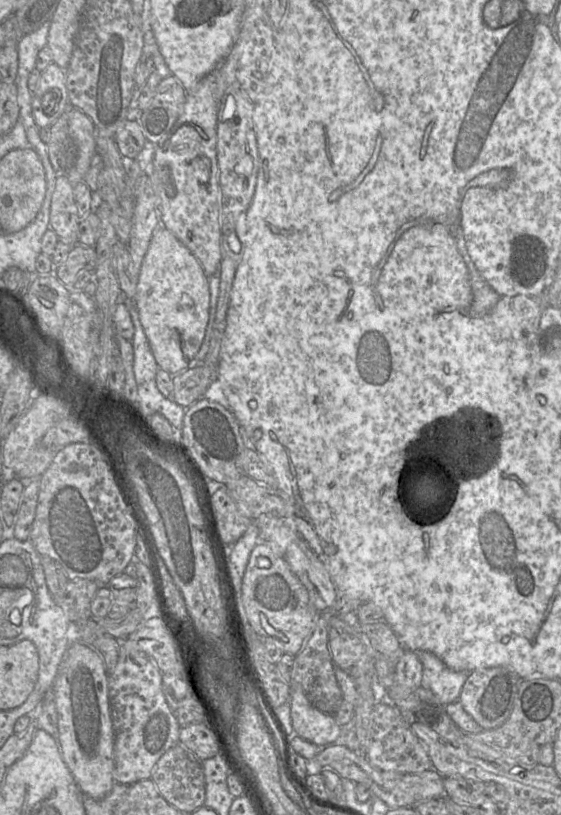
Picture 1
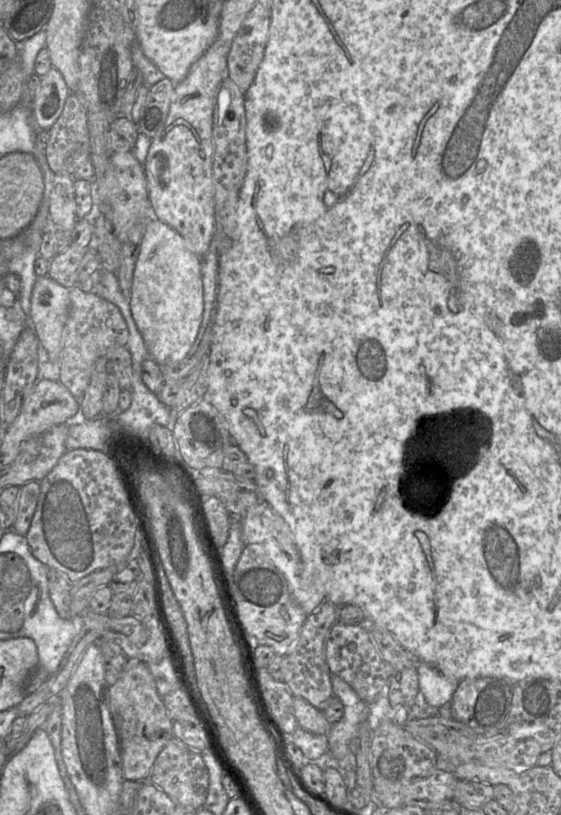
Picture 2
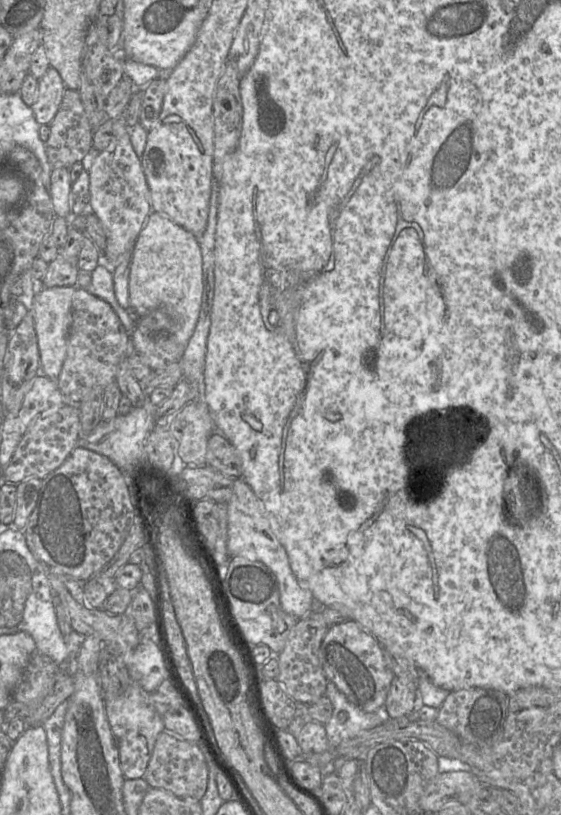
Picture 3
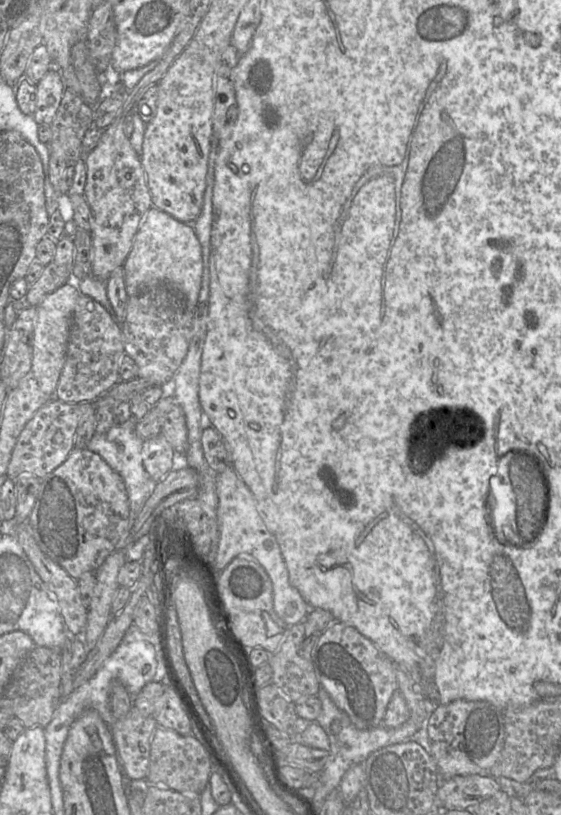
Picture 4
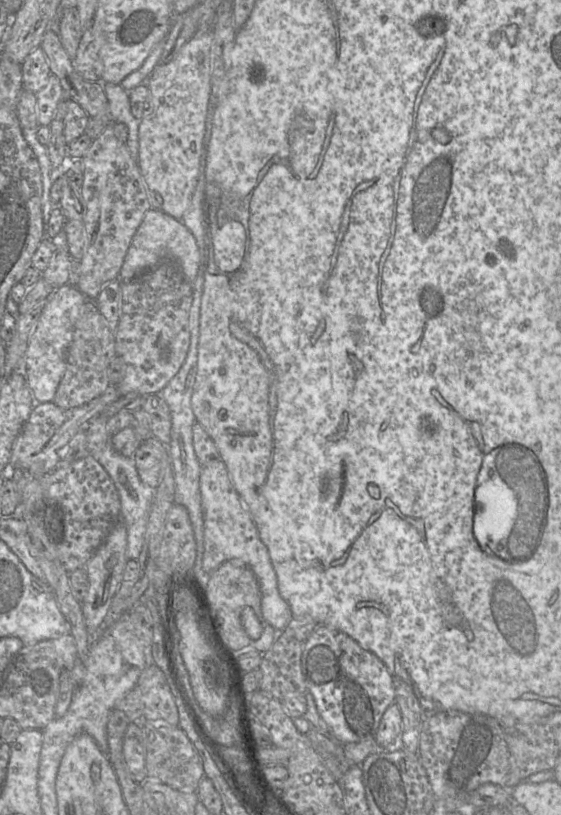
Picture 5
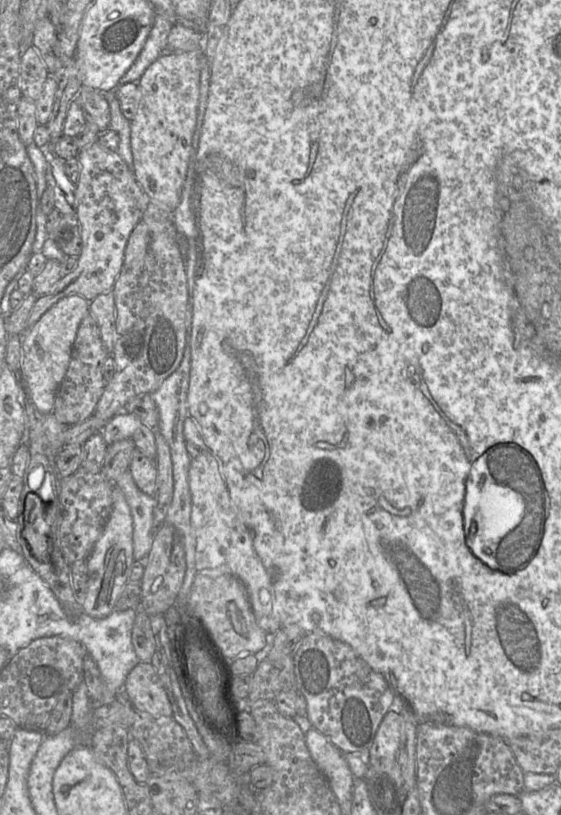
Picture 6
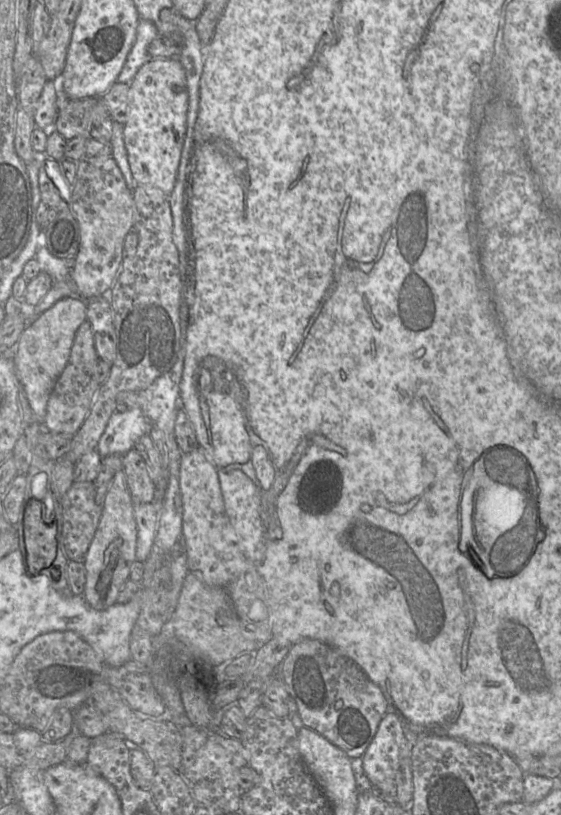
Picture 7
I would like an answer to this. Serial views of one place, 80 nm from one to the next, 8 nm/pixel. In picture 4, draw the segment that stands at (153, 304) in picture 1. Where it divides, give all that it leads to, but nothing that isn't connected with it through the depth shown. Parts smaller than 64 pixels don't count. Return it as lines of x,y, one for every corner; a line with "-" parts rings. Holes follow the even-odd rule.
152,206
141,221
123,264
123,271
128,297
155,287
170,287
193,314
198,303
203,272
201,245
193,227

